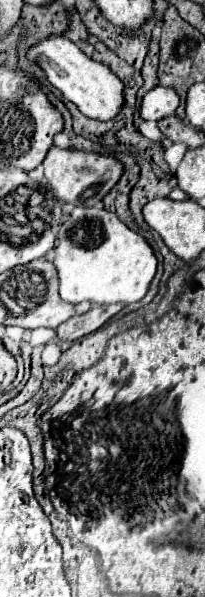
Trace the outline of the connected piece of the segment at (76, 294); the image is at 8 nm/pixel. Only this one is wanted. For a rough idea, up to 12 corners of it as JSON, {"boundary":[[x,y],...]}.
{"boundary":[[102,207],[58,227],[66,303],[142,301],[158,269],[146,239]]}

